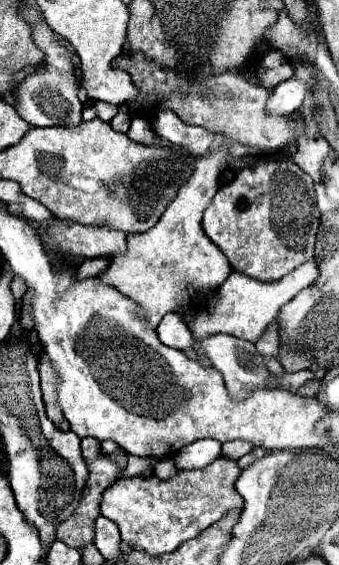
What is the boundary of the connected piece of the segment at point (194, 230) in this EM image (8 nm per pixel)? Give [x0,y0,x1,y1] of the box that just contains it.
[97,143,231,329]

